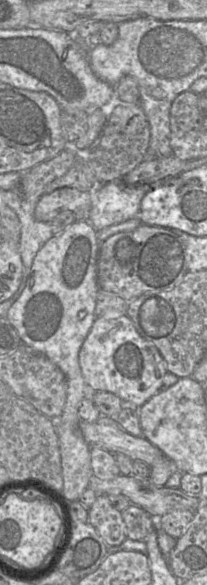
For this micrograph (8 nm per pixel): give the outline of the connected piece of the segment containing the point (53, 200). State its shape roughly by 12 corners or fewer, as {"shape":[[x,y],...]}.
{"shape":[[71,187],[46,193],[34,216],[51,222],[63,211],[91,207],[92,194]]}

